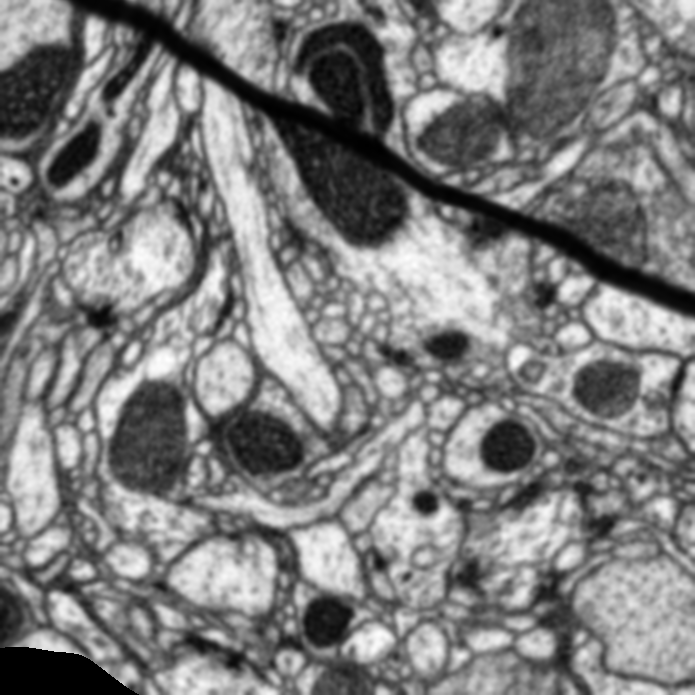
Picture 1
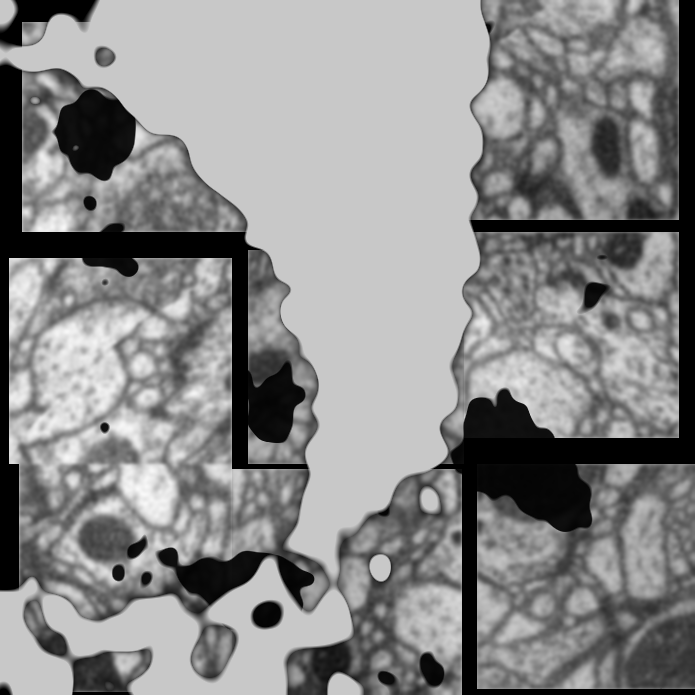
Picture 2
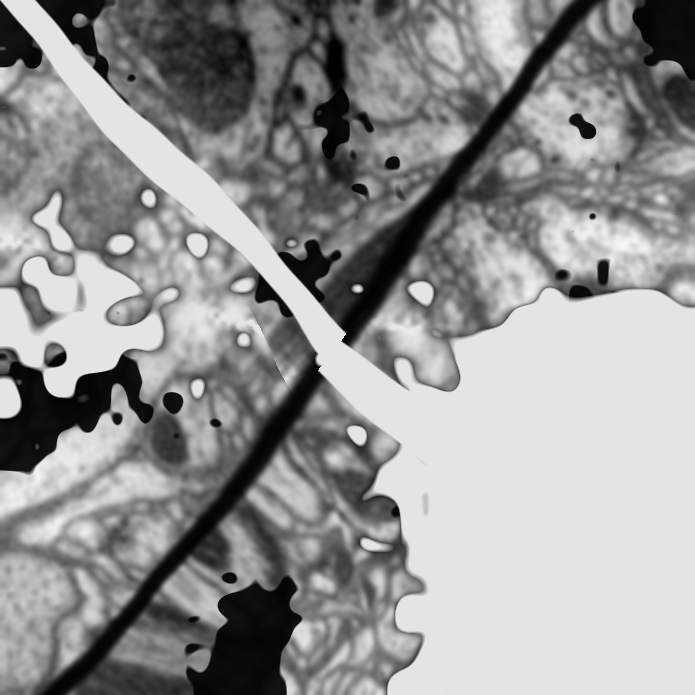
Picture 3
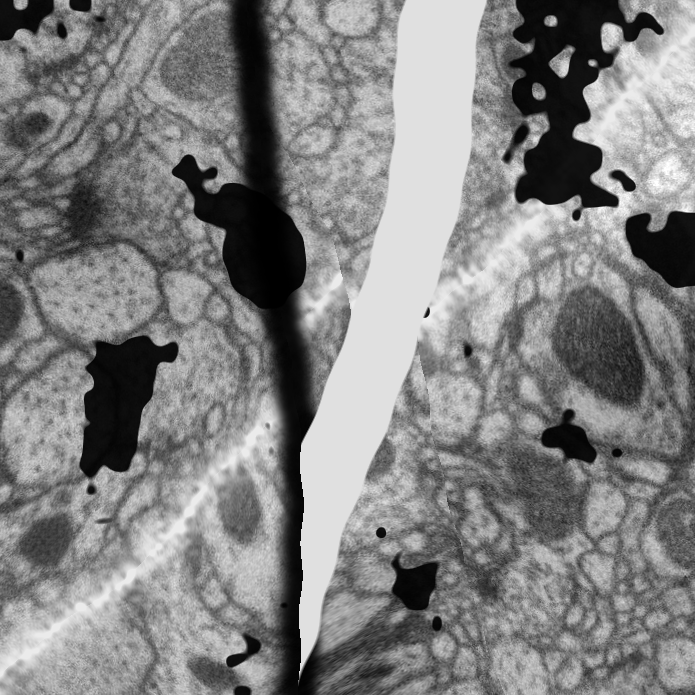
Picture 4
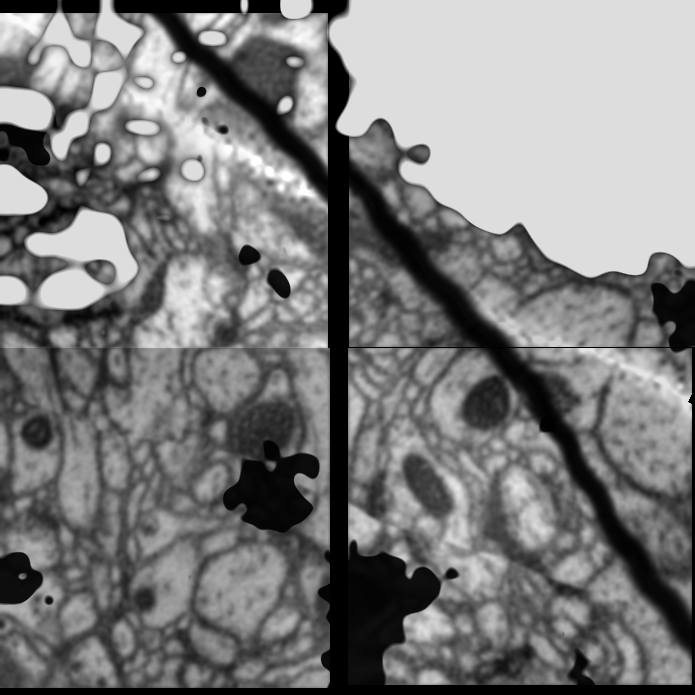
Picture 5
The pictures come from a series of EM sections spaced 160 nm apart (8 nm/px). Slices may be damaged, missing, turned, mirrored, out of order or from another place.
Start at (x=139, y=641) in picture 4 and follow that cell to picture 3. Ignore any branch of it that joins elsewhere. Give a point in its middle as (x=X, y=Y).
(x=16, y=599)

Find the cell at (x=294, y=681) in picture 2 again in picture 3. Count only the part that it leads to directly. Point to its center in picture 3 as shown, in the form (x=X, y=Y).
(x=307, y=635)

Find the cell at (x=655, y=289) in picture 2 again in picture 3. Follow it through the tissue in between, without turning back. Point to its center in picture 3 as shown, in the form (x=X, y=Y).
(x=181, y=429)

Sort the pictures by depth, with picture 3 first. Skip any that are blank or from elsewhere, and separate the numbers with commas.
3, 5, 1, 2, 4

